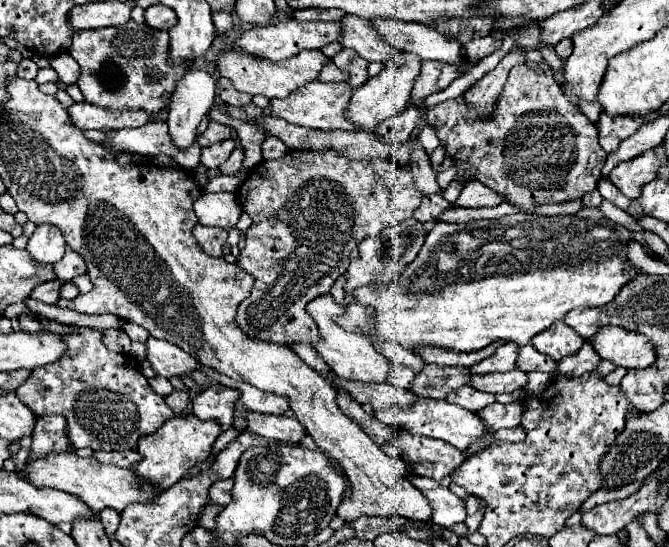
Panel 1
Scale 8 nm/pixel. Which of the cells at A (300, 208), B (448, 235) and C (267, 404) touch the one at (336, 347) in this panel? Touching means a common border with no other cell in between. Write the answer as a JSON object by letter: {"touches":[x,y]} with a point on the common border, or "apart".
{"A":{"touches":[313,317]},"B":{"touches":[350,330]},"C":"apart"}

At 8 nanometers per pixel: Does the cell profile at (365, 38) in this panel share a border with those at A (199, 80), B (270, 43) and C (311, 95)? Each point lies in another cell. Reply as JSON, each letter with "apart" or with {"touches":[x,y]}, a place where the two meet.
{"A":"apart","B":{"touches":[342,30]},"C":"apart"}

